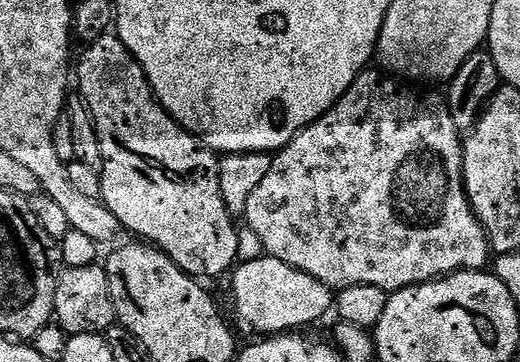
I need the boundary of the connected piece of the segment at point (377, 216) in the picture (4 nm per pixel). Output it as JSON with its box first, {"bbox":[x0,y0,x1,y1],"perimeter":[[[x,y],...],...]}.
{"bbox":[245,71,492,295],"perimeter":[[[363,71],[352,83],[352,87],[348,87],[346,94],[323,117],[304,127],[304,131],[300,131],[286,146],[273,154],[274,162],[272,167],[268,167],[268,175],[264,175],[260,187],[256,187],[256,191],[252,191],[252,199],[248,199],[245,224],[256,231],[256,235],[260,235],[260,243],[264,243],[269,256],[312,275],[312,279],[320,279],[320,283],[324,283],[332,291],[371,285],[380,287],[389,295],[409,285],[423,285],[426,281],[433,281],[435,277],[447,277],[449,273],[460,273],[463,269],[485,270],[491,264],[492,250],[484,227],[478,221],[478,216],[470,210],[470,200],[466,197],[462,178],[463,138],[452,123],[445,96],[441,92],[417,93],[414,90],[417,88],[399,83],[385,72],[370,72]]]}

